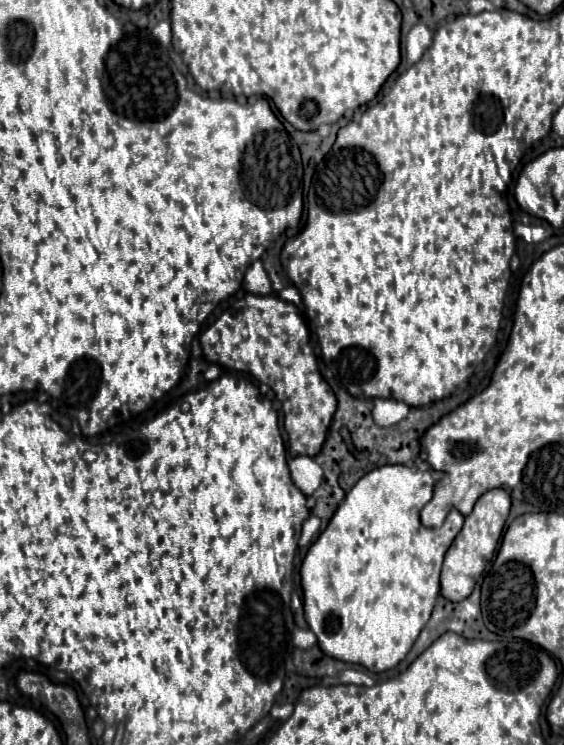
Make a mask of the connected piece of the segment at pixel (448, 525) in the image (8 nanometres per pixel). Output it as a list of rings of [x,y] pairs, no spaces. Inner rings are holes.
[[[407,465],[373,469],[345,495],[327,529],[307,551],[301,565],[305,619],[325,655],[363,665],[377,673],[393,669],[413,647],[439,597],[443,557],[463,527],[463,515],[459,511],[451,511],[441,529],[427,529],[419,521],[419,511],[431,501],[439,477],[441,473],[437,471],[413,471]]]

